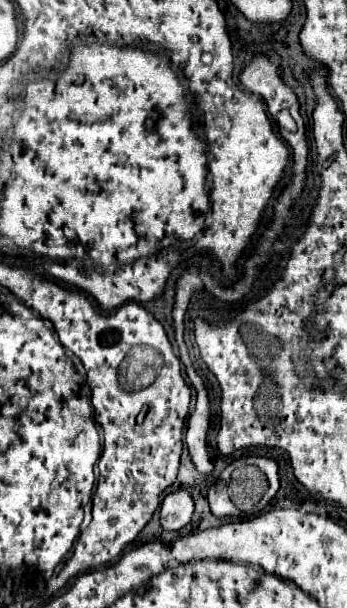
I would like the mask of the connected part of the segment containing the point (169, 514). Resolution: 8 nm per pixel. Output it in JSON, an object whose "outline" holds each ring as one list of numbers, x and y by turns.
{"outline":[[177,489,169,493,159,511,159,521,165,531,179,531,183,529,193,515,193,499,187,489]]}

